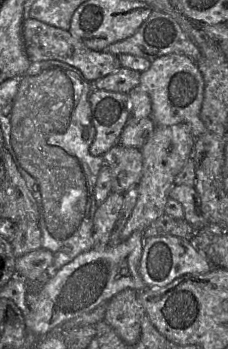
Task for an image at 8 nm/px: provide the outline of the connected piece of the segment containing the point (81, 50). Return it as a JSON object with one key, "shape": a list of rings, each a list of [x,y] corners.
{"shape":[[[30,17],[23,22],[23,40],[27,56],[31,62],[62,61],[77,68],[83,77],[91,83],[95,83],[121,68],[118,56],[105,50],[92,50],[72,35],[69,30],[63,30]]]}

